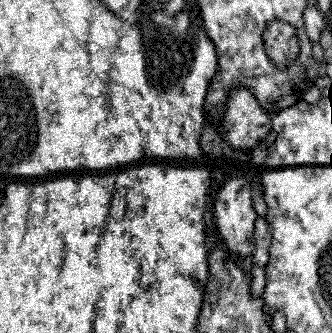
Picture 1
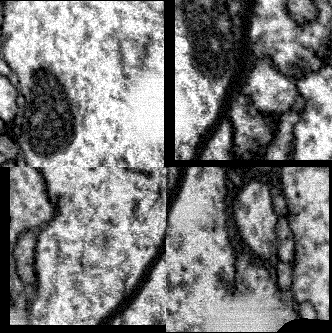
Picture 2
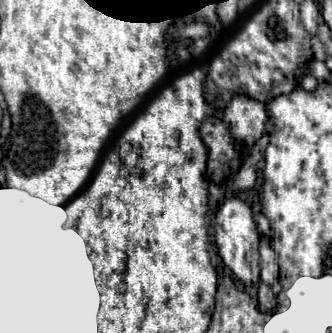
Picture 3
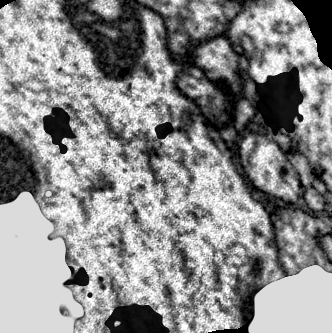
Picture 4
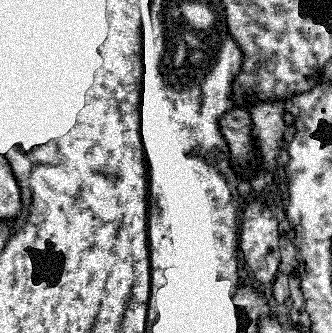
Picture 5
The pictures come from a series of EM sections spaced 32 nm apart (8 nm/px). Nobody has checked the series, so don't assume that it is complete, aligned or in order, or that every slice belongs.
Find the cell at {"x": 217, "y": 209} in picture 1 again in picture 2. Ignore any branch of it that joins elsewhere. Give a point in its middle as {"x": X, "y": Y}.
{"x": 255, "y": 216}

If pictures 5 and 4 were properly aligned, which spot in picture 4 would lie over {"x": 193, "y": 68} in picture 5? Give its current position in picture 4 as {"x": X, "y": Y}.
{"x": 130, "y": 53}

